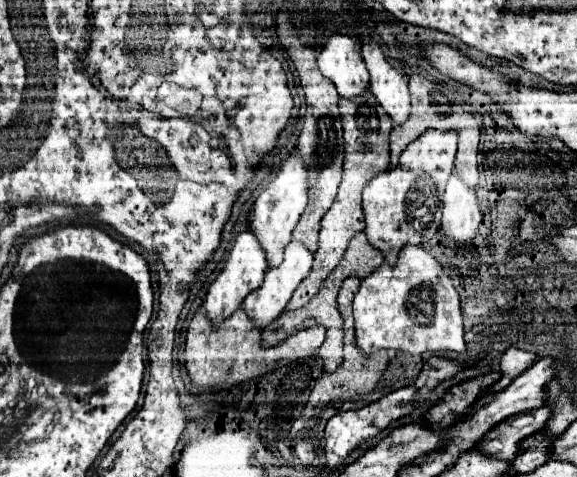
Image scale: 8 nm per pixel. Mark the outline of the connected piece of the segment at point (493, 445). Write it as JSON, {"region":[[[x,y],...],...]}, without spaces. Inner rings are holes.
{"region":[[[548,405],[528,411],[528,413],[520,413],[520,415],[512,415],[506,421],[502,421],[500,425],[496,425],[478,445],[478,451],[484,451],[492,457],[498,459],[508,459],[512,461],[516,457],[516,453],[520,451],[520,443],[542,431],[546,421],[550,419],[552,409]]]}

